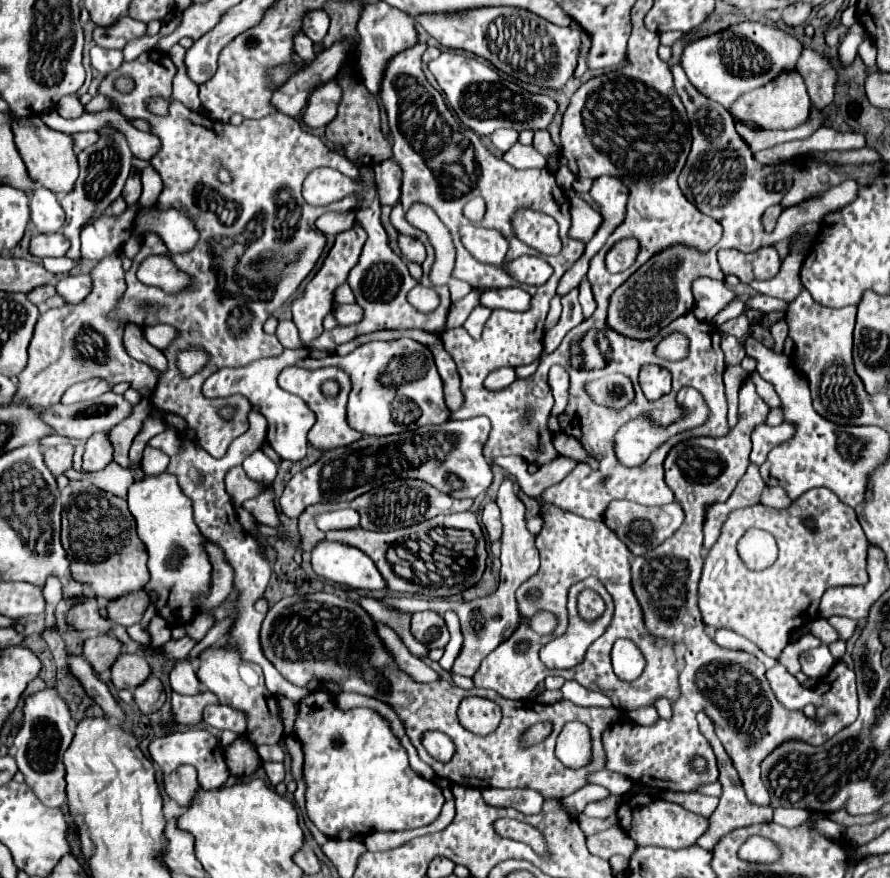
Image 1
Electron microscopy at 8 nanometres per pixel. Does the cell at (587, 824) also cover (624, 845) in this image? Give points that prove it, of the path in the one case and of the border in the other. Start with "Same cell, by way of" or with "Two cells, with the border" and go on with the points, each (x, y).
Two cells, with the border (587, 837), (591, 836), (591, 833), (598, 833), (602, 830), (605, 830), (607, 827), (610, 827), (611, 825), (619, 824)

